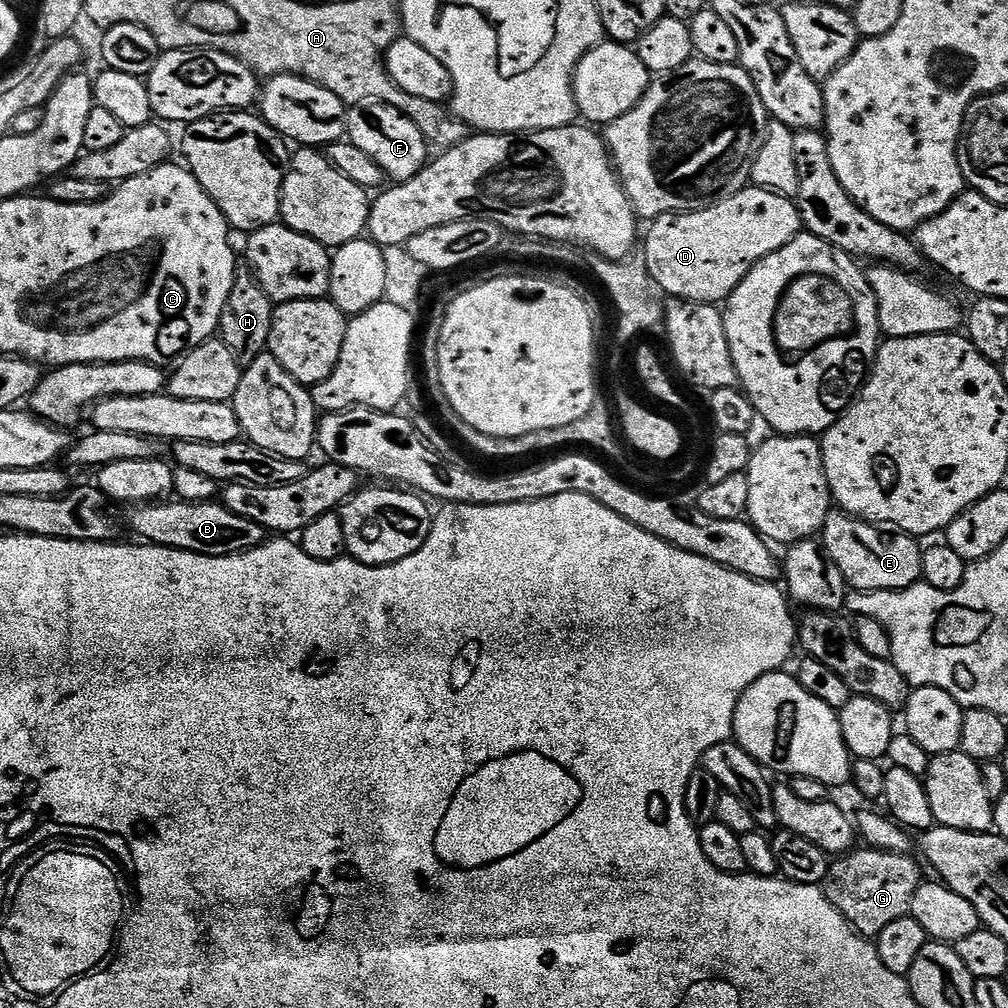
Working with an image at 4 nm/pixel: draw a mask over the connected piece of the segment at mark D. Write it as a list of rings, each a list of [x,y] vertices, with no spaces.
[[[755,186],[746,187],[738,194],[697,212],[662,214],[647,227],[648,237],[642,240],[642,263],[648,270],[651,283],[655,287],[657,284],[662,291],[669,292],[669,297],[677,300],[715,305],[727,301],[758,261],[774,254],[774,250],[782,250],[782,246],[786,246],[802,231],[800,211],[796,209],[795,199]]]

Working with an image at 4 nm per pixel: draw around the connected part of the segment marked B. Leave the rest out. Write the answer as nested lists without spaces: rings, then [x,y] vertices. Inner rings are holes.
[[[176,498],[171,502],[141,504],[129,512],[132,513],[128,516],[128,524],[141,536],[137,536],[141,541],[203,556],[237,556],[239,552],[254,550],[266,539],[266,530],[258,526],[258,522],[234,514],[220,502],[191,504]]]

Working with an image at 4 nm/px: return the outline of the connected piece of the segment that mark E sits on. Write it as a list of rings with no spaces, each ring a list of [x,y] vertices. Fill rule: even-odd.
[[[833,510],[828,513],[822,529],[822,543],[824,549],[834,558],[838,570],[842,570],[842,578],[849,589],[857,592],[897,592],[908,588],[922,580],[922,544],[915,536],[907,532],[885,530],[883,527],[867,524],[856,516],[849,516],[847,512]]]

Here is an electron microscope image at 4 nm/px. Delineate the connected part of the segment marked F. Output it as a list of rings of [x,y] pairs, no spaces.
[[[369,102],[349,107],[347,139],[358,146],[358,150],[370,154],[370,158],[382,166],[385,177],[392,182],[414,178],[430,160],[430,145],[422,130],[418,130],[406,114],[394,110],[394,106],[389,104]]]

